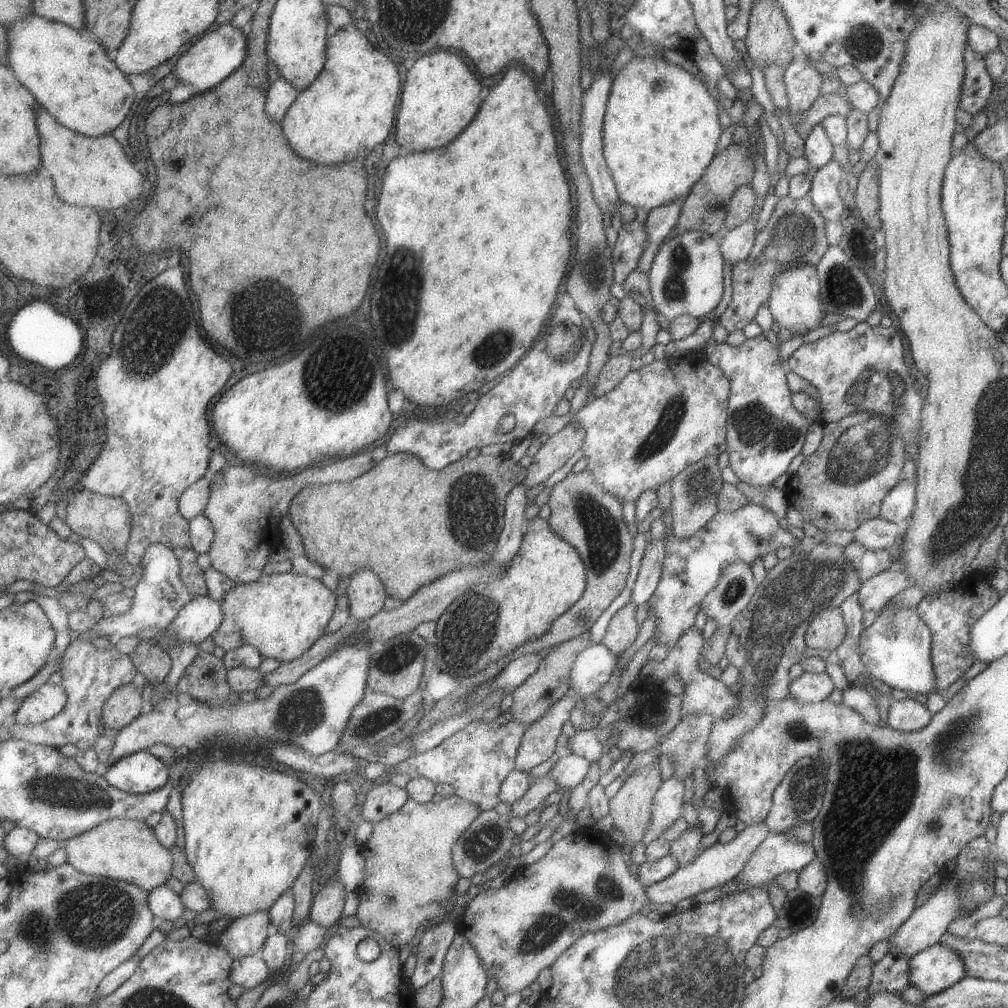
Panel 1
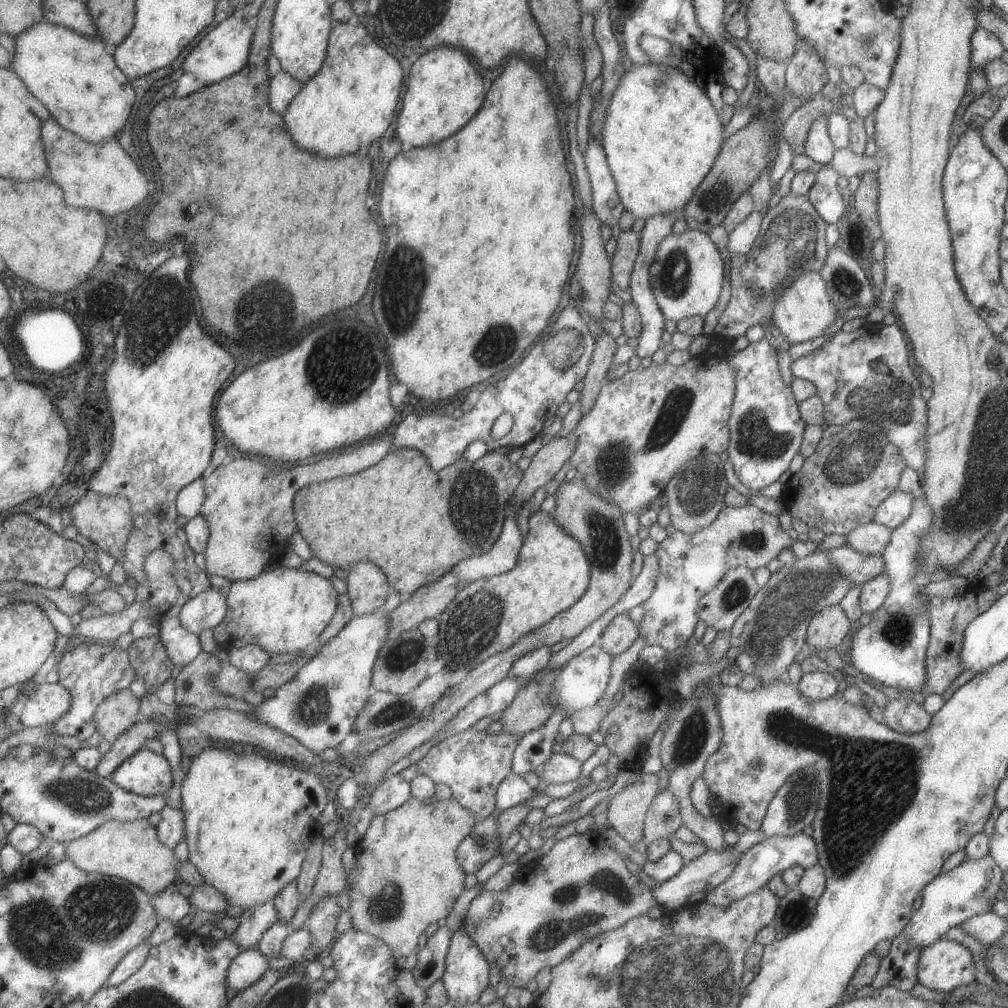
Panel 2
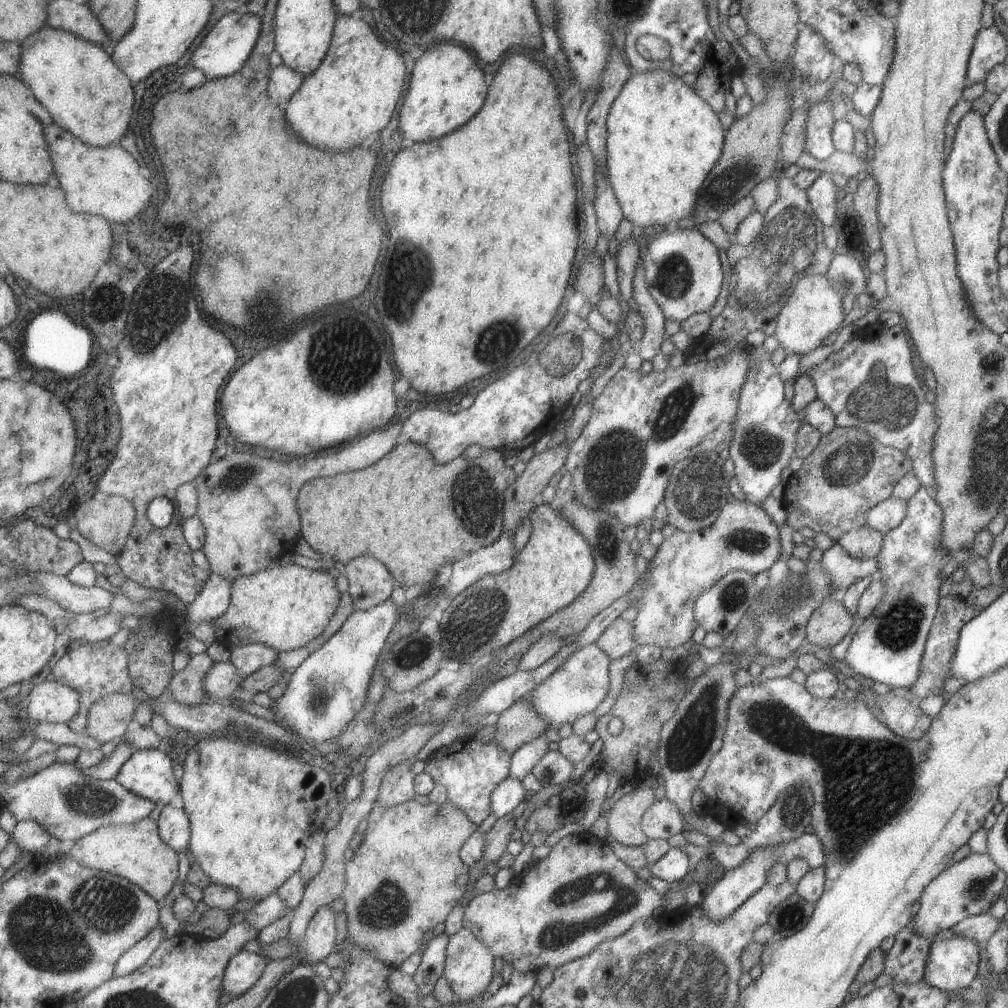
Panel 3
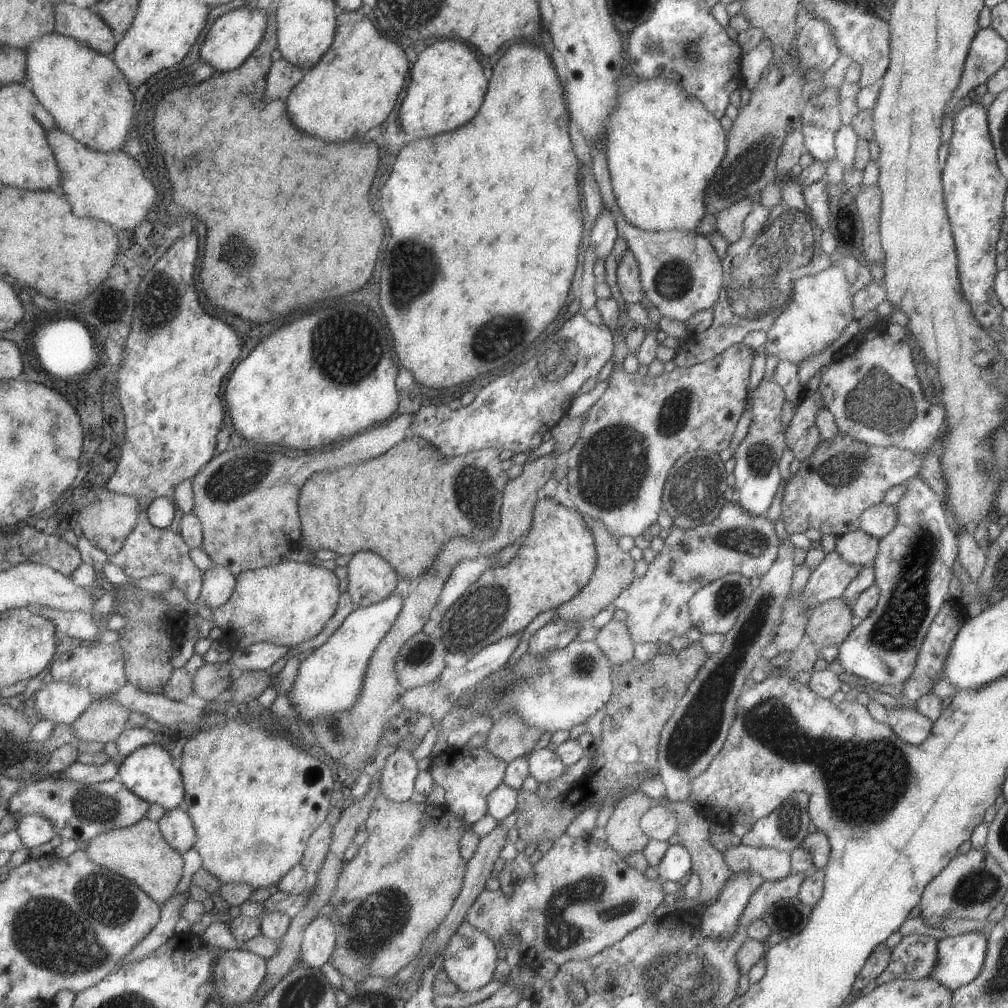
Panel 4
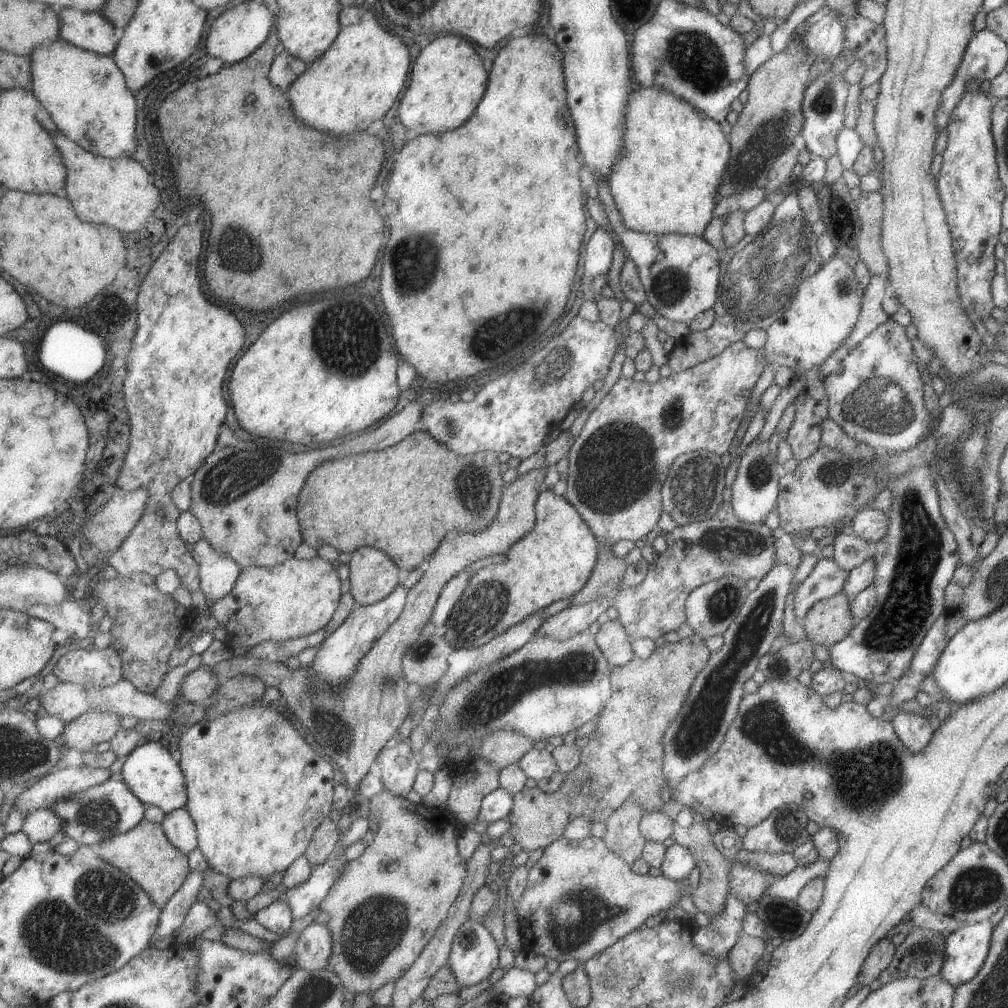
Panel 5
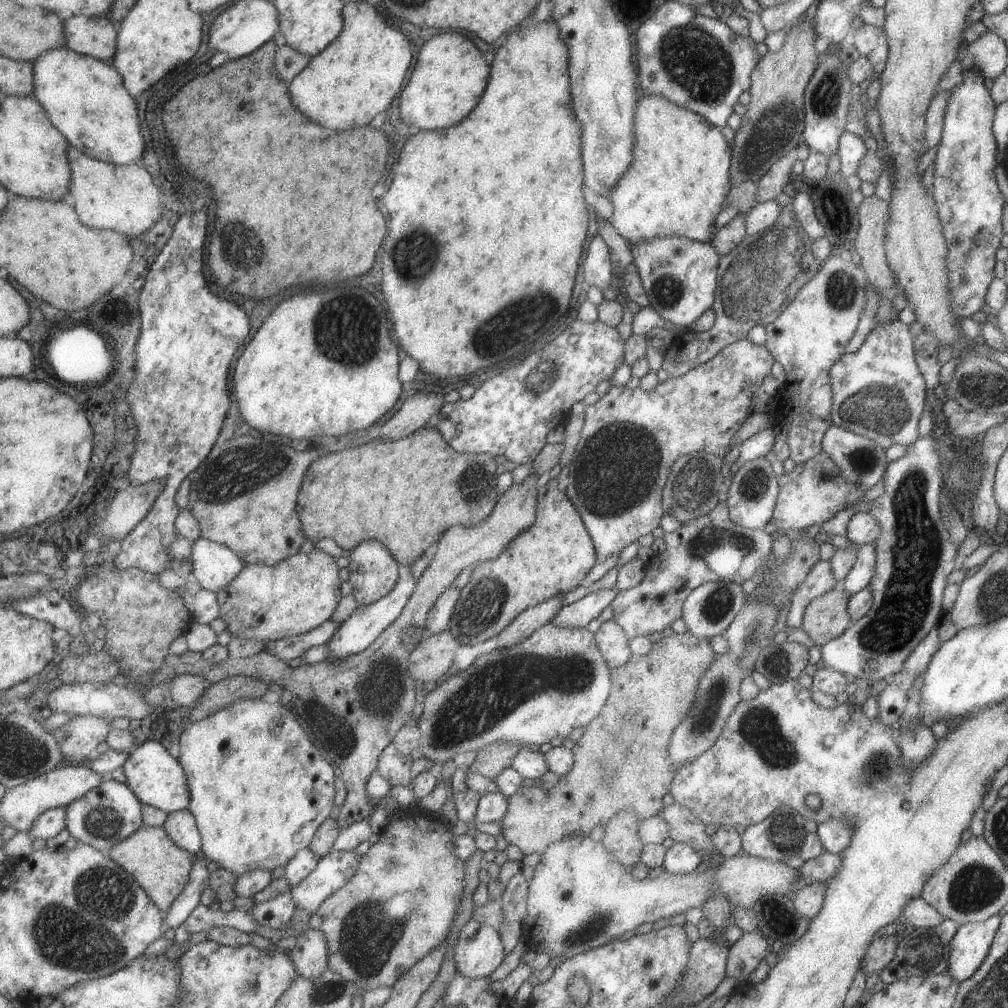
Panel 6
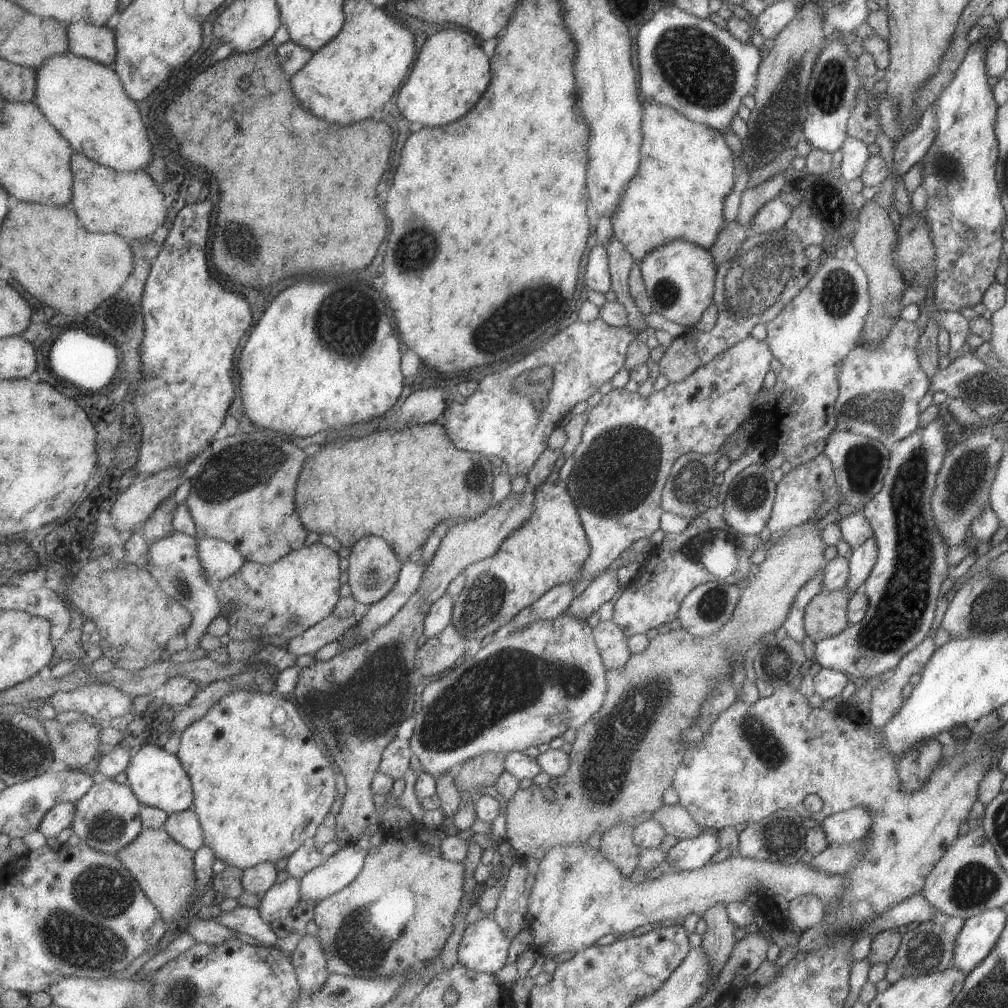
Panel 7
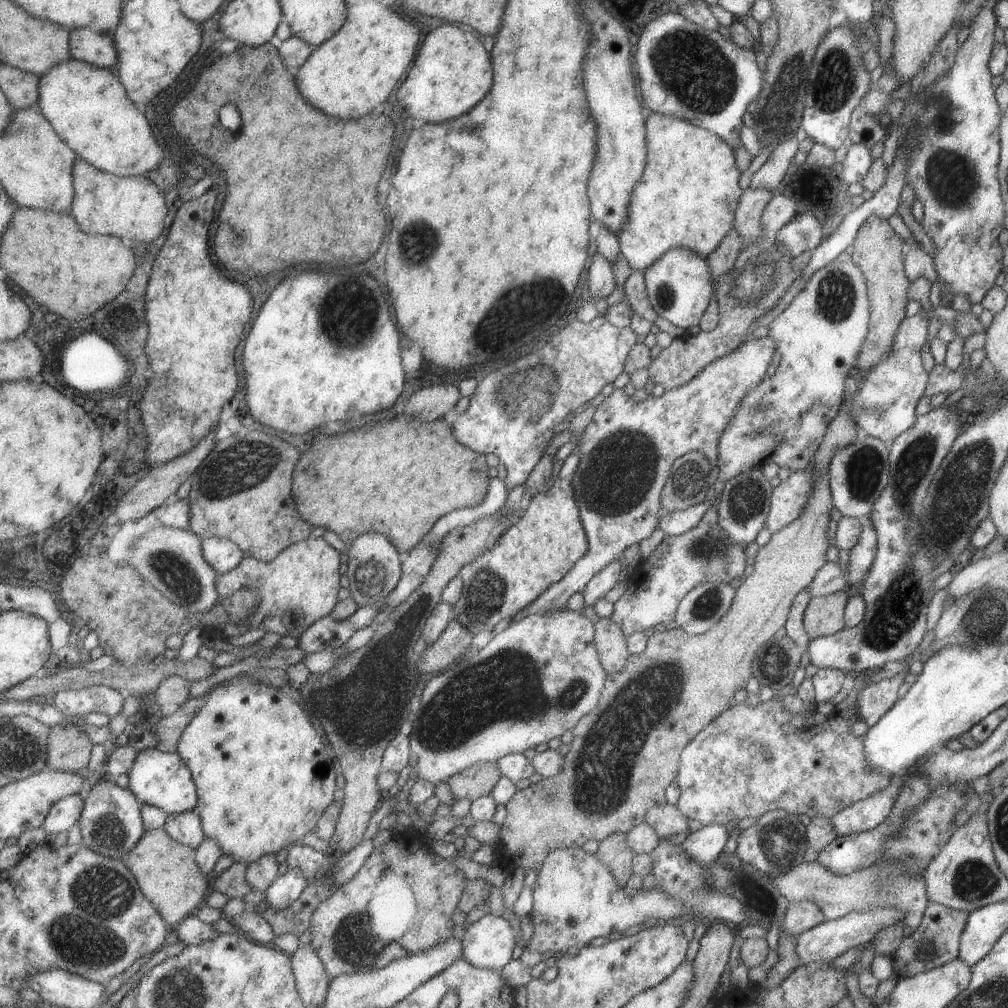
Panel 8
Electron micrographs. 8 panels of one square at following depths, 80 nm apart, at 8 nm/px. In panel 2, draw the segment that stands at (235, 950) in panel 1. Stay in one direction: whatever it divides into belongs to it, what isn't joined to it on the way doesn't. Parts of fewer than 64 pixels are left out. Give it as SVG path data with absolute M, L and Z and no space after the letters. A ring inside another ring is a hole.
M274 901L263 906L247 909L238 918L238 927L231 934L243 951L257 949L269 926L279 922L279 915Z

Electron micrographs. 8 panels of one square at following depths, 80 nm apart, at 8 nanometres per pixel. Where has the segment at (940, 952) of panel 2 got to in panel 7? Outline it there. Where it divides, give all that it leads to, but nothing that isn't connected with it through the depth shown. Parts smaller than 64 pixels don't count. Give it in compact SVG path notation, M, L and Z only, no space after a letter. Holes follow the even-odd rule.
M991 909L965 919L954 940L952 965L965 975L971 972L996 944L1006 916L1001 909Z

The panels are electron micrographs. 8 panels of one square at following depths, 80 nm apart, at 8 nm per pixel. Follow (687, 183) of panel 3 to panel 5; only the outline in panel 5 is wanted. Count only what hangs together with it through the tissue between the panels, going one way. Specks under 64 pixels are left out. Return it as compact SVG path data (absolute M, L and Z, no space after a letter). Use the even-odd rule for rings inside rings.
M639 87L628 94L621 142L623 149L611 165L607 179L625 226L640 233L701 236L713 218L711 212L716 205L715 193L730 155L729 141L721 133L719 123L667 89Z

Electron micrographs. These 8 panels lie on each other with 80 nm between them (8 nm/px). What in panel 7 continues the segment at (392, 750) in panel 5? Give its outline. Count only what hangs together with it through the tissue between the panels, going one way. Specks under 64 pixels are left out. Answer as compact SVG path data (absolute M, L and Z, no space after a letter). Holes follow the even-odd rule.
M395 737L381 753L378 772L387 775L394 781L403 779L405 770L409 769L409 756L411 754L408 741Z

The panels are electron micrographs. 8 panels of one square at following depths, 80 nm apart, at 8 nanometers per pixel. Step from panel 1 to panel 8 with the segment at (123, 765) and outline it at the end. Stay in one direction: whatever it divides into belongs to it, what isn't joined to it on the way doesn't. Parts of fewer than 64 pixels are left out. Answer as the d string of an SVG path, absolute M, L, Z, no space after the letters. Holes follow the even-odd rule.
M155 748L140 752L128 776L129 786L141 802L161 807L169 815L198 808L198 786L189 765L178 752L165 753Z

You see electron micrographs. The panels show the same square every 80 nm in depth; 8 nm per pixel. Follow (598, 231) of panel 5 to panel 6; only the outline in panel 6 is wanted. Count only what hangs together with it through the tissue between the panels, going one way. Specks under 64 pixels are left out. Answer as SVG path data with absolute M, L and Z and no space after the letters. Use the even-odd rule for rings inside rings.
M597 233L587 244L587 252L585 252L585 258L583 258L581 266L583 266L584 281L589 286L596 286L600 290L610 286L609 278L612 274L612 262L610 261L609 249L603 237Z

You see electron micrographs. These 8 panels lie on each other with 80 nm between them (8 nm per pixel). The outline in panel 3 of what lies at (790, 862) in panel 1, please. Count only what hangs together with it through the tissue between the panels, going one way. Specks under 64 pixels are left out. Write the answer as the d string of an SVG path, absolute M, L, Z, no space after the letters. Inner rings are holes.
M803 833L796 839L776 844L761 845L750 849L749 856L741 864L725 871L724 875L703 891L703 902L700 904L702 911L713 921L726 917L733 912L748 896L757 892L766 883L767 871L774 863L786 864L794 858L803 859L808 868L815 869L823 864L824 854L818 838L812 833Z

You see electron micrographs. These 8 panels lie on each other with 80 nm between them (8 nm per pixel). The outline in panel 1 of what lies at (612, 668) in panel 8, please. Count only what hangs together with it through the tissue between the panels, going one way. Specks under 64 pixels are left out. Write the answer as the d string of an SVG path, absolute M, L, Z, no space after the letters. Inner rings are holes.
M628 601L611 617L600 643L614 655L619 656L635 640L640 625L635 621L635 603Z

